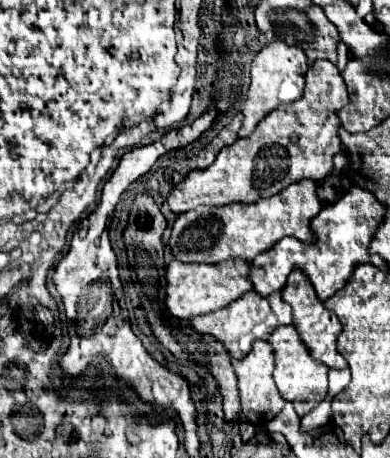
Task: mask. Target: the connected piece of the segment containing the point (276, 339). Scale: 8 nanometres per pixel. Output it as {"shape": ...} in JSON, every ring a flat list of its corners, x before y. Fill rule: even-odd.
{"shape":[[293,325,277,327,273,331,273,335,269,337,269,343,273,345,273,351,275,351,275,373,273,373,273,379,277,383,277,389,281,391,281,395,287,401,295,403,297,415,303,417,313,407,317,407,321,401,325,401,329,367,325,367,325,363,321,365,321,361,311,357,309,349,305,347,305,341,299,337,299,333,297,333,297,329]]}

